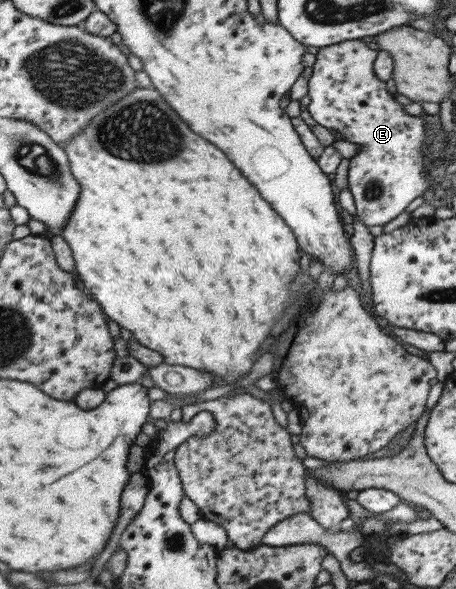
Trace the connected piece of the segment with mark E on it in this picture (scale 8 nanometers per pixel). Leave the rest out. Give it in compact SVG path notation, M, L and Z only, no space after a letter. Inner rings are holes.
M360 40L340 41L319 48L314 55L306 95L309 98L306 110L316 124L321 124L331 133L337 131L343 140L359 145L356 155L349 159L347 183L356 216L367 228L372 225L385 225L391 219L395 219L429 185L428 173L423 171L421 156L425 122L419 116L406 114L403 105L387 92L385 82L375 77L372 63L377 52L367 48Z

